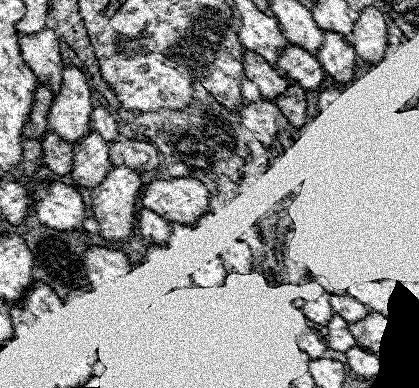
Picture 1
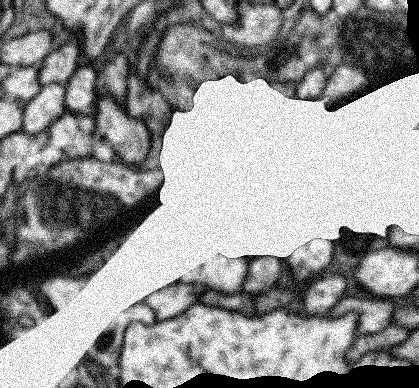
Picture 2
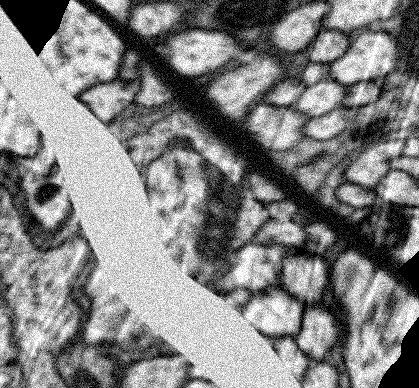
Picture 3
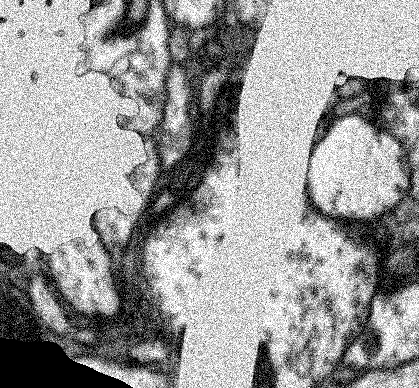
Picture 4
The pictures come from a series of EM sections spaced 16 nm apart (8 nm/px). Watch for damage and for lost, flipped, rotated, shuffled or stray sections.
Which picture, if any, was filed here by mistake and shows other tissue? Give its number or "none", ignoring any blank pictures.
4

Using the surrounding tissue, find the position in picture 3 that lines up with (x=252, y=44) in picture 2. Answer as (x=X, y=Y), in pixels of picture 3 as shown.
(x=363, y=153)

